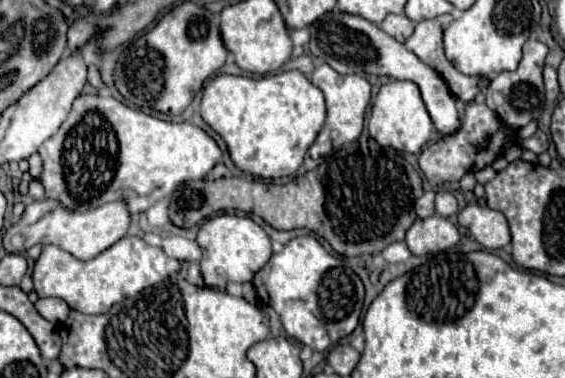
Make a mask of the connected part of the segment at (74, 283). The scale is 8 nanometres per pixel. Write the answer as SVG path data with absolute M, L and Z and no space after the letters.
M167 195L145 209L147 224L141 225L142 237L133 237L128 231L127 235L119 239L115 245L111 245L109 249L105 249L103 253L99 253L89 261L79 261L57 245L45 245L33 269L33 285L37 295L59 297L75 311L97 315L97 313L107 313L117 301L133 297L141 289L151 287L167 279L171 273L179 271L179 261L167 257L163 249L159 249L161 239L165 237L161 227L171 222L168 215L170 203L171 195Z

